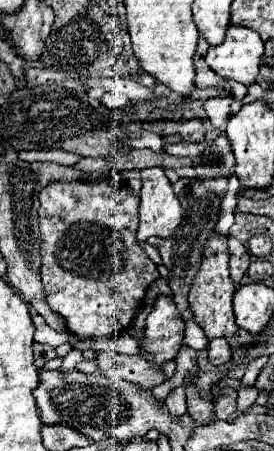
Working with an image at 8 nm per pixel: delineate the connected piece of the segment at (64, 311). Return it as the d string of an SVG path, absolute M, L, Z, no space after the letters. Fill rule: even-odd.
M51 182L39 194L41 228L41 280L51 310L65 318L67 330L79 338L115 336L127 330L151 282L159 278L157 266L135 242L139 196L123 182Z

